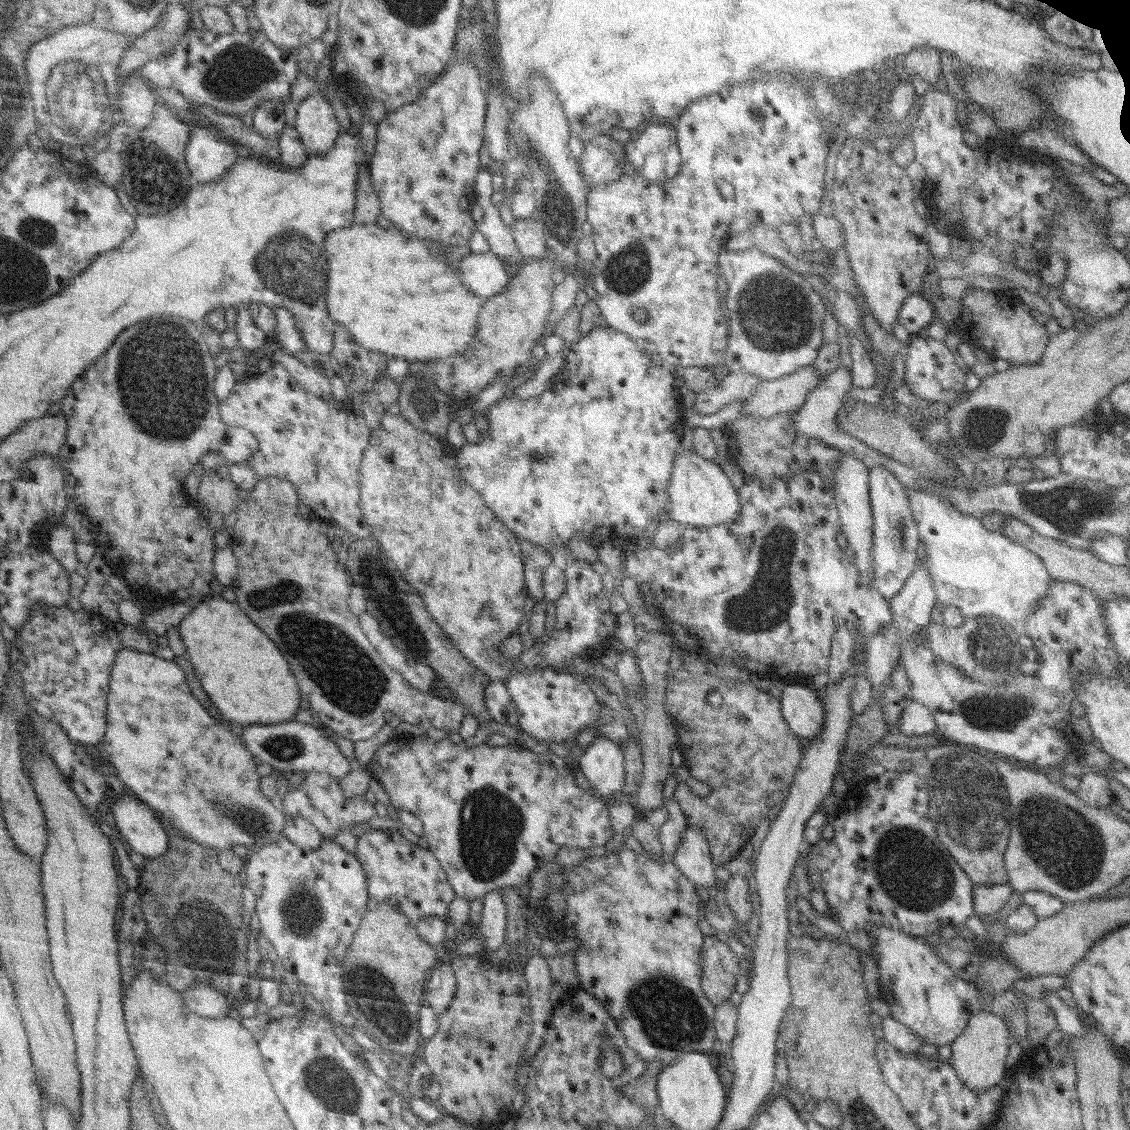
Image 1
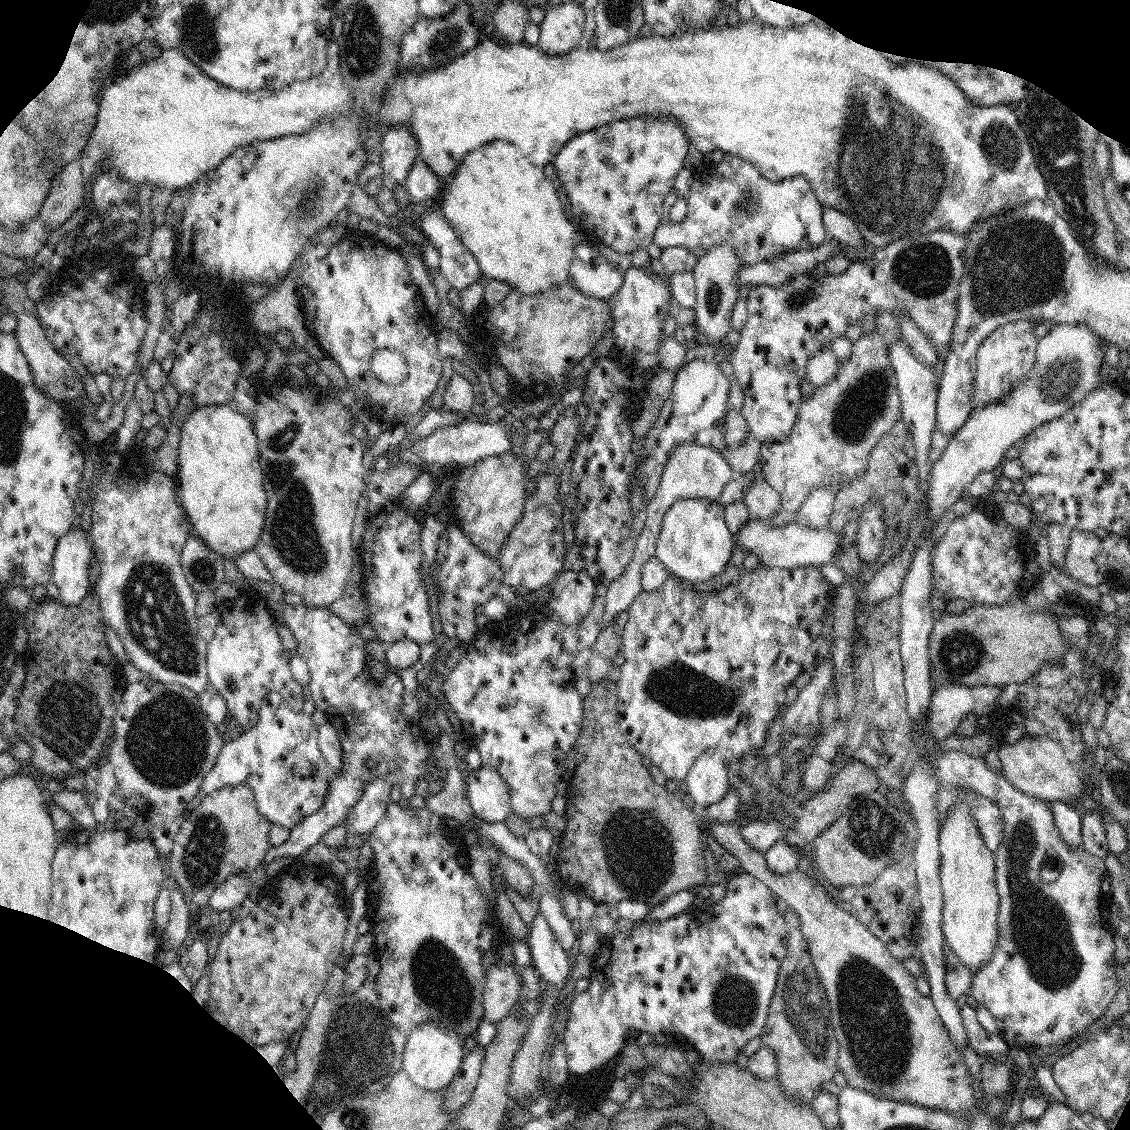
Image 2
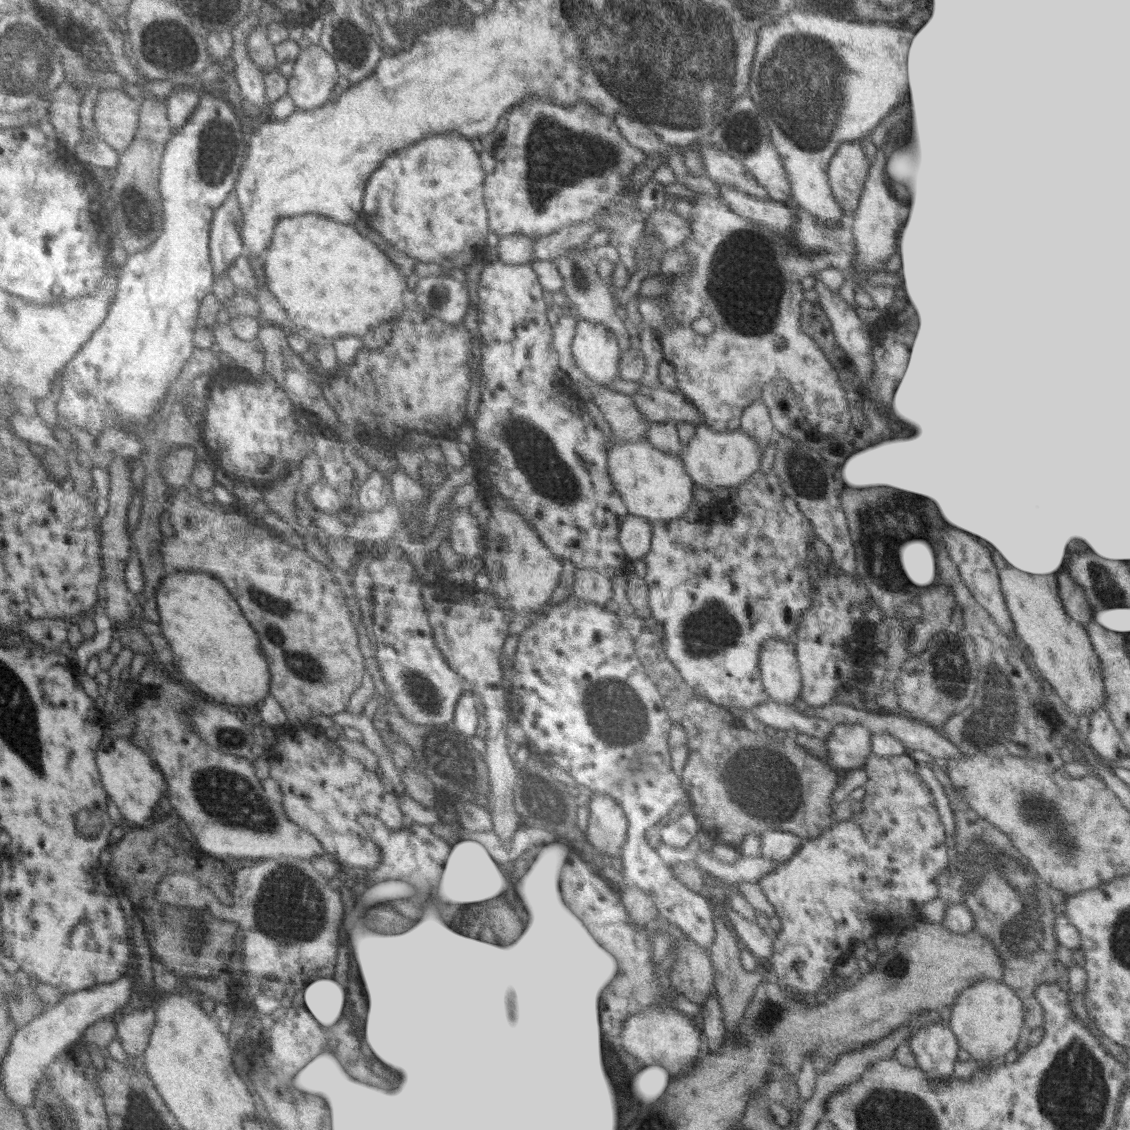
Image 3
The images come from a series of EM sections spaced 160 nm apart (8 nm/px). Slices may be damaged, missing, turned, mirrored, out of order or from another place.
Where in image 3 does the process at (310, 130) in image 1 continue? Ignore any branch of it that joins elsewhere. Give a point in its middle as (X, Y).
(314, 76)

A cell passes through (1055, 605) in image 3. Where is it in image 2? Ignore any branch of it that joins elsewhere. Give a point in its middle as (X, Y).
(967, 868)

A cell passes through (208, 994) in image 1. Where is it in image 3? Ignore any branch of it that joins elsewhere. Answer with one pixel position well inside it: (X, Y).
(134, 1031)

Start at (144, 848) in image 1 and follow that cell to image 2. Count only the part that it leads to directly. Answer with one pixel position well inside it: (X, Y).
(72, 560)

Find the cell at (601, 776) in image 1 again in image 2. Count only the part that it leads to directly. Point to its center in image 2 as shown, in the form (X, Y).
(488, 795)

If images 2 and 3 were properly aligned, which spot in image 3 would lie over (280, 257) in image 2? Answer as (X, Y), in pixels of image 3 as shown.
(170, 425)

